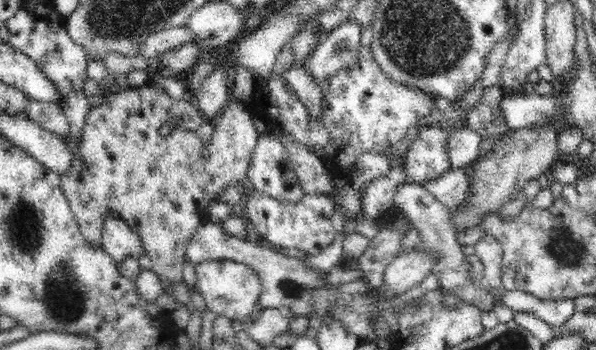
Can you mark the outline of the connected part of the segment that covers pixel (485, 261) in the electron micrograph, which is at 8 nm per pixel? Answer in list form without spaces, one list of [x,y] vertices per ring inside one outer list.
[[[489,234],[482,236],[474,246],[474,254],[483,266],[483,281],[494,289],[501,288],[503,248]]]

